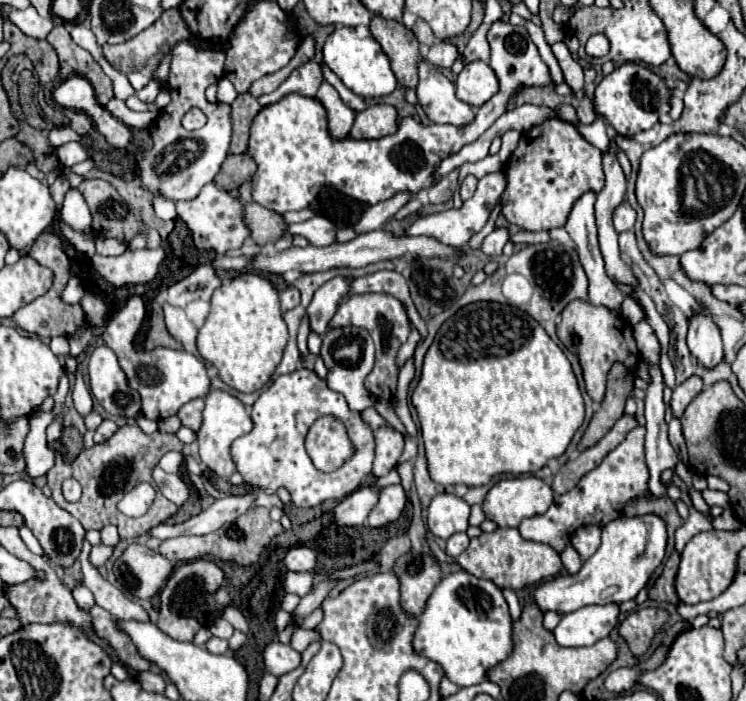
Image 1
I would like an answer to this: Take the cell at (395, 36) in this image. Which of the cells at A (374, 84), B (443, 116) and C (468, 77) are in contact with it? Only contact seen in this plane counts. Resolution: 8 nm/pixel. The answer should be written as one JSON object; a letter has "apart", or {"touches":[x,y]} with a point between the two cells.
{"A":{"touches":[388,59]},"B":{"touches":[416,73]},"C":"apart"}

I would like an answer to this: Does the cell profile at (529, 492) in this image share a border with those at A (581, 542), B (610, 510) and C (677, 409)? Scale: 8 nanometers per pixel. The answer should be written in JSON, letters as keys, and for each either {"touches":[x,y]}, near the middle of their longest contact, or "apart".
{"A":"apart","B":{"touches":[537,514]},"C":"apart"}

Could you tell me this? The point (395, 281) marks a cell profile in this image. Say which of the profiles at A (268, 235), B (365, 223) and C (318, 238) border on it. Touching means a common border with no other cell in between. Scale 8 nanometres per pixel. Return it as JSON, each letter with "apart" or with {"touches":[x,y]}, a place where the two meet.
{"A":"apart","B":"apart","C":"apart"}

